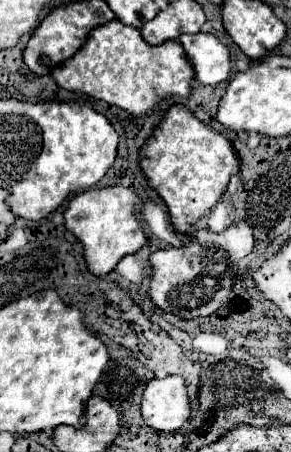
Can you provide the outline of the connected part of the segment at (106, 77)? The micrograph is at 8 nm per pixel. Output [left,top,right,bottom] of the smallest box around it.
[53,19,195,117]

